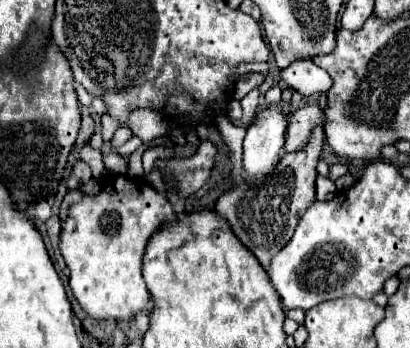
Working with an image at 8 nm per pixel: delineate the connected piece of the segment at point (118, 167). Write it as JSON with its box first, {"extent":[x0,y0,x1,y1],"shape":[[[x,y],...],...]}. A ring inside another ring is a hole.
{"extent":[104,152,128,174],"shape":[[[116,152],[104,154],[104,164],[110,174],[126,174],[126,170],[128,170],[128,160]]]}

